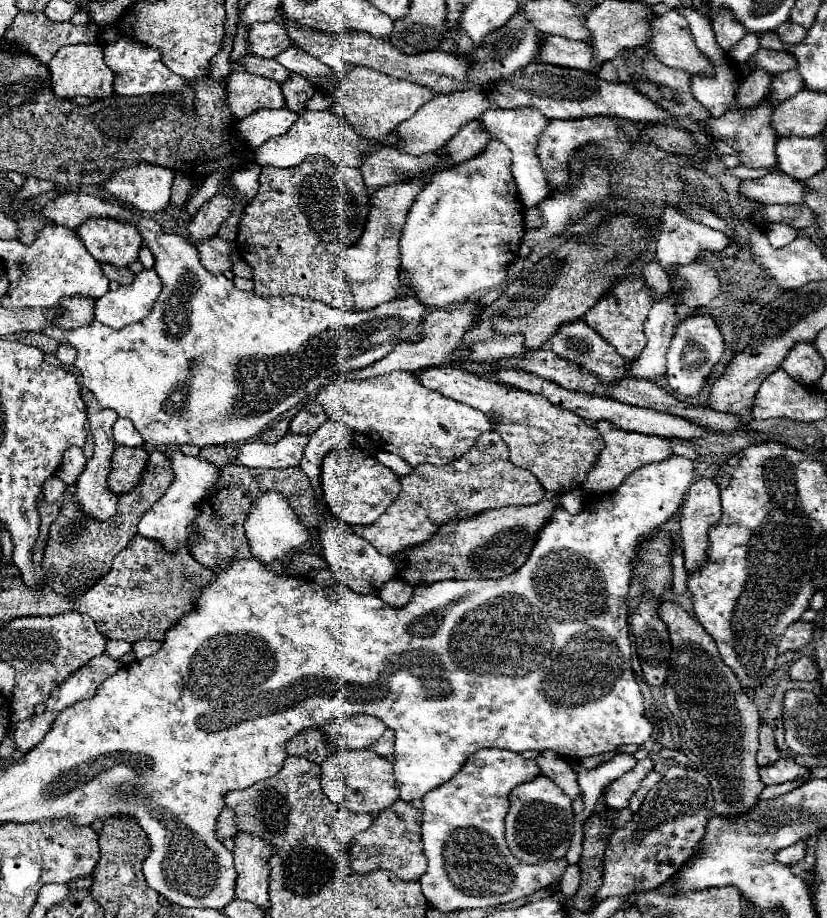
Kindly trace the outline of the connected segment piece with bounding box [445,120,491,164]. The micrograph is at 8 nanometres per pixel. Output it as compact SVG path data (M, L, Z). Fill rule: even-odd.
M471 120L465 128L461 128L461 132L457 136L453 136L453 140L449 140L449 144L445 146L445 152L457 164L457 162L463 162L463 160L473 158L479 152L483 152L487 142L489 142L489 138L491 136L483 128L481 120Z

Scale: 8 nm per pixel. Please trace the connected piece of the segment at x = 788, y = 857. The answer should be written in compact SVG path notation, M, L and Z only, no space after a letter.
M801 840L801 842L797 842L797 844L789 846L789 848L785 848L783 852L779 852L779 854L777 854L777 860L779 860L781 864L799 862L799 860L803 860L805 850L807 850L807 840Z

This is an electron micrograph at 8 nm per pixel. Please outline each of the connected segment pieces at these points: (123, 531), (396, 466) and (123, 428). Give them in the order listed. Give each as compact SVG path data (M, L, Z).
M159 450L149 454L149 464L143 472L143 478L135 492L123 494L119 498L117 512L111 520L97 520L89 518L85 512L81 512L81 506L75 502L75 484L67 488L67 496L61 504L61 512L55 518L55 522L49 528L49 540L43 556L43 574L57 572L57 576L47 580L47 586L63 596L79 596L87 592L99 578L103 578L113 564L113 558L137 536L137 524L141 516L165 494L165 490L171 486L175 478L173 464L165 454Z
M379 452L379 454L377 454L377 460L379 460L381 464L385 464L387 468L391 468L393 472L397 472L397 476L405 476L405 474L409 474L409 472L413 470L409 462L401 460L399 456L389 454L389 452Z
M119 418L115 422L113 436L115 436L115 442L121 444L121 446L143 446L141 434L137 432L137 428L127 418Z

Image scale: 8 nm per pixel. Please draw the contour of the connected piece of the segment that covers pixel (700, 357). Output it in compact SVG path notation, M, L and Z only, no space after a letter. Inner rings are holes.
M693 314L681 320L675 328L675 336L667 352L667 382L671 390L685 396L697 396L705 386L711 368L719 362L723 350L725 350L725 340L711 314Z

